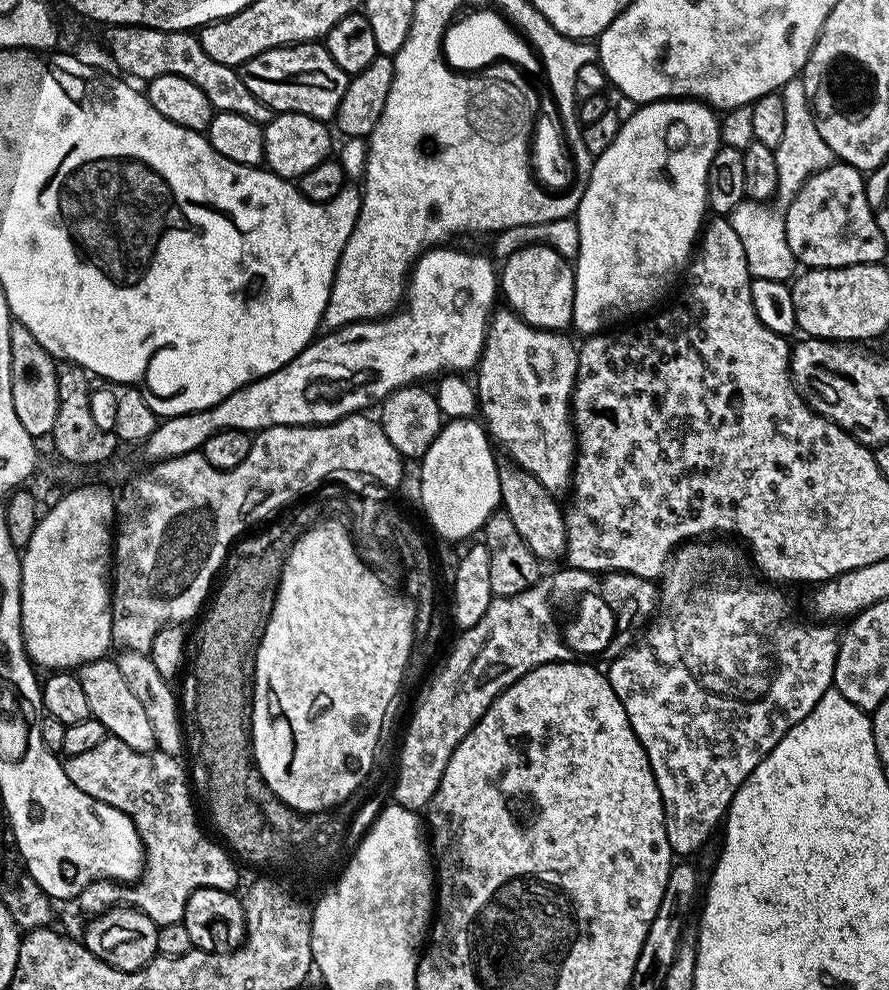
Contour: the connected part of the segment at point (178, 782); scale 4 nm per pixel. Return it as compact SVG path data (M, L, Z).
M109 735L98 742L94 750L67 757L63 766L66 778L70 778L82 794L90 794L90 798L106 802L130 817L140 841L144 843L144 870L139 880L131 886L97 880L80 891L78 905L82 911L88 912L89 917L124 905L145 912L157 926L178 924L183 921L186 902L194 890L213 888L230 893L237 891L236 887L240 884L237 861L223 843L209 835L202 820L200 825L196 808L192 805L194 793L190 777L177 757L167 756L159 750L130 750L126 742Z

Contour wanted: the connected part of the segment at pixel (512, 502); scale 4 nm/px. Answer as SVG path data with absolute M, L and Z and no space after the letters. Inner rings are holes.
M504 462L499 465L501 496L500 503L502 510L514 522L518 534L522 534L522 542L530 546L530 550L540 561L556 560L565 555L568 551L568 535L564 525L564 512L556 505L557 497L534 478L526 470L516 467L511 462Z

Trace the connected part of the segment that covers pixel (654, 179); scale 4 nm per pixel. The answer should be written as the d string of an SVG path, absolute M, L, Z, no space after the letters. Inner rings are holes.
M677 98L675 100L656 100L652 104L637 107L628 120L623 121L618 130L618 138L610 142L610 146L601 156L592 161L592 173L588 179L586 190L582 194L580 204L576 207L576 236L580 239L580 253L574 256L574 314L571 327L577 328L583 334L595 334L605 331L615 320L624 320L627 316L636 316L639 312L651 313L656 303L672 288L672 283L681 279L687 269L688 261L692 259L693 251L698 243L698 237L706 224L708 206L708 175L710 162L714 162L714 154L722 146L721 117L709 105L691 98Z

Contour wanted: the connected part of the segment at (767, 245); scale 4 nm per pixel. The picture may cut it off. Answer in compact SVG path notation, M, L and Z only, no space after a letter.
M803 79L786 82L782 95L786 102L786 130L782 133L782 142L774 150L778 170L781 172L775 199L771 202L761 202L745 198L730 214L730 219L738 233L738 239L742 242L742 250L746 250L748 271L753 277L788 282L797 271L798 261L786 242L784 213L788 210L788 203L795 198L796 191L811 176L818 174L818 170L826 170L826 166L833 164L834 157L830 146L826 146L826 138L818 134L818 126L812 117L811 108L808 107Z

